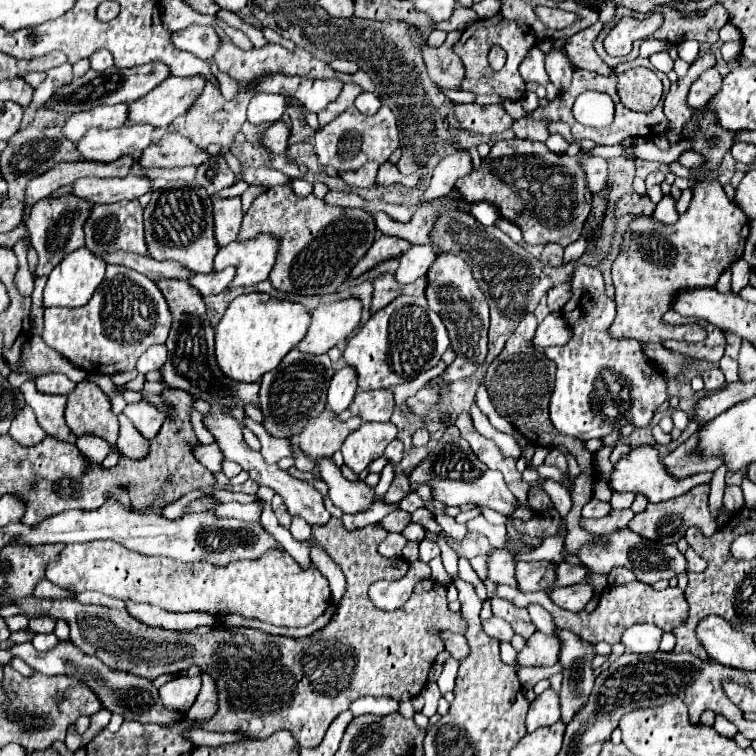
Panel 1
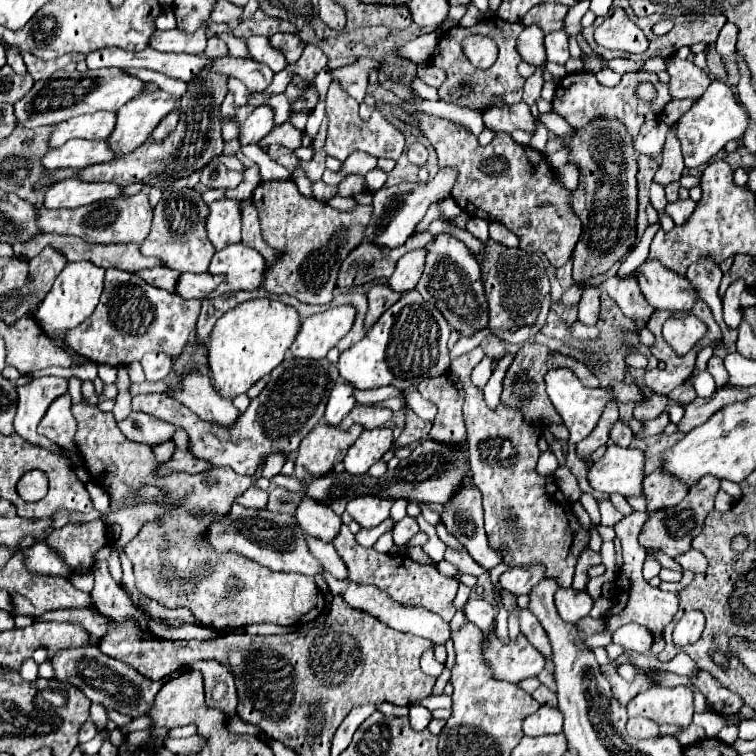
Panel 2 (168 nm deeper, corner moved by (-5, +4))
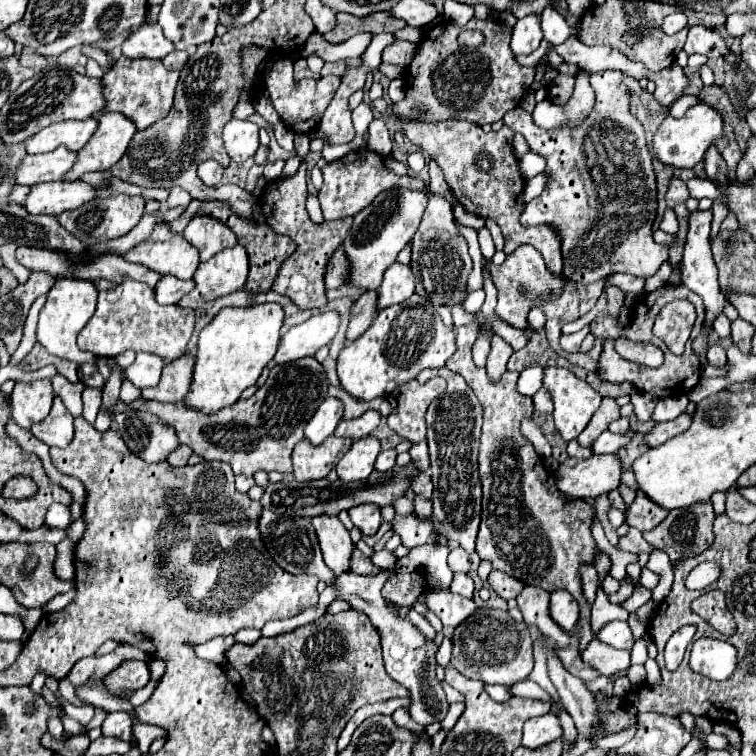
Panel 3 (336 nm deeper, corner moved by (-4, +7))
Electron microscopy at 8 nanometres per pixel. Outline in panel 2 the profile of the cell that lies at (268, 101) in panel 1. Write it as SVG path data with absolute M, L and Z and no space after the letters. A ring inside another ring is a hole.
M259 105L253 109L253 113L247 117L247 121L241 125L239 141L245 143L257 143L263 139L275 125L275 111L269 105Z

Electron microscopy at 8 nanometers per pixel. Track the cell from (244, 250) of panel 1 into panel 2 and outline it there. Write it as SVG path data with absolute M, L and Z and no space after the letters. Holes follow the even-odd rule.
M235 243L213 255L209 271L225 275L225 281L209 297L217 297L221 293L231 293L239 289L253 291L263 283L265 259L257 249L247 247L243 243Z

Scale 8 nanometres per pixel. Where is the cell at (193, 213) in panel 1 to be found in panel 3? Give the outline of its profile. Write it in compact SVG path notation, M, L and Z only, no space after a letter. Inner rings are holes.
M158 224L148 240L124 254L124 260L180 280L190 280L200 264L196 248L192 248L182 234L172 234L168 224Z

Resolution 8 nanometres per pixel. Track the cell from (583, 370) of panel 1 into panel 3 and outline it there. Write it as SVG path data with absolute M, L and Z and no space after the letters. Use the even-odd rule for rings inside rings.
M546 368L544 388L548 388L552 398L554 398L554 426L556 426L556 432L566 442L578 438L578 434L586 428L588 420L592 418L592 412L596 412L596 408L600 406L602 396L594 388L590 388L584 380L576 378L574 372L564 372L564 368Z

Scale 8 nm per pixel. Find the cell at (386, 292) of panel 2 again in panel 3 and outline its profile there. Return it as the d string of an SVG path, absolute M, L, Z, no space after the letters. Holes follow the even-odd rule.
M364 292L360 298L356 298L350 310L350 324L346 330L346 340L352 342L360 334L364 334L374 318L376 318L376 292Z

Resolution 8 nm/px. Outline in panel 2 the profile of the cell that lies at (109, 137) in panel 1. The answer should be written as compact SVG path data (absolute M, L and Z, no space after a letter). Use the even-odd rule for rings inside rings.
M71 139L69 143L51 149L47 155L43 155L43 165L49 169L69 167L69 169L81 169L93 163L105 163L115 157L115 151L111 149L109 139Z

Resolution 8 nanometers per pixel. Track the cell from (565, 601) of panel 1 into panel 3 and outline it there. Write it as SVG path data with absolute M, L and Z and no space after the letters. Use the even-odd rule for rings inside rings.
M556 590L550 594L550 618L564 630L572 632L576 626L576 616L578 616L578 604L568 596L564 590Z

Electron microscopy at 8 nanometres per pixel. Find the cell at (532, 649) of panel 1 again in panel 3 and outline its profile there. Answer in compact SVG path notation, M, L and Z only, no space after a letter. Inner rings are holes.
M480 606L464 624L452 632L452 660L450 664L466 678L482 680L484 684L512 686L528 678L534 666L532 638L524 622L514 622L508 612L490 606Z

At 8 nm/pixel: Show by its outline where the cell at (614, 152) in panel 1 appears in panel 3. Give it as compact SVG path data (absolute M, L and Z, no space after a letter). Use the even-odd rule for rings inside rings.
M694 104L678 120L672 116L664 118L664 122L654 132L652 138L654 158L658 158L662 164L670 168L694 168L704 158L708 146L714 144L720 136L722 136L722 114L710 104Z

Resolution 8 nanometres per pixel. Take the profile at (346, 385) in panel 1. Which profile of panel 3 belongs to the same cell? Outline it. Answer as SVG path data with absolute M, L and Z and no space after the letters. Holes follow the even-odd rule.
M326 398L318 406L314 416L308 420L308 424L304 426L304 438L310 440L312 446L322 444L338 426L338 422L342 420L342 414L344 414L342 402L336 398Z

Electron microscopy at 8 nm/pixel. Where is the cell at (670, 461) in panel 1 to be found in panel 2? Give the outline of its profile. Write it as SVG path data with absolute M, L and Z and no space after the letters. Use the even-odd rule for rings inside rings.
M657 467L651 475L645 477L645 499L647 511L657 511L665 507L675 507L687 495L685 483L675 475L667 473L663 467Z

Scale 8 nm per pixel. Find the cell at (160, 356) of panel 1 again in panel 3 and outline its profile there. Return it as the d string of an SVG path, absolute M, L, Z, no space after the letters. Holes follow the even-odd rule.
M140 352L136 354L136 360L124 370L124 378L130 380L136 388L156 386L160 380L162 368L164 368L164 362L158 356Z

